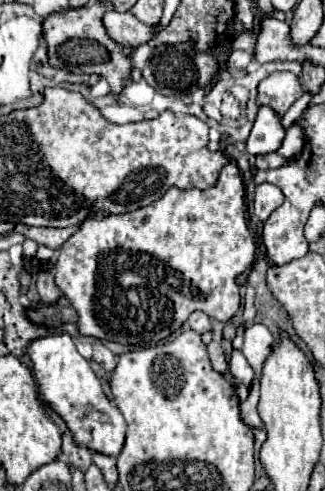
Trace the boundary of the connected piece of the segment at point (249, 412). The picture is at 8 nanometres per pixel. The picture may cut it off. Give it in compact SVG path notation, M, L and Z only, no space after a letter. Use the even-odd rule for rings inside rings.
M254 377L254 381L252 381L252 385L250 385L250 395L248 395L248 399L240 403L240 415L242 415L242 421L244 421L246 425L262 427L260 415L258 415L258 411L256 411L258 395L260 395L260 383L258 383L258 379Z

